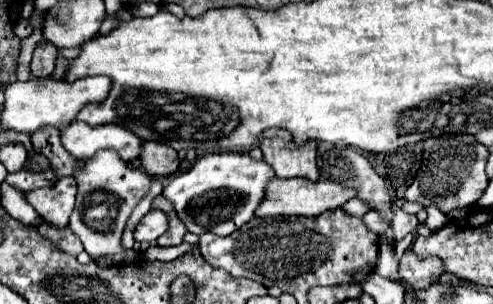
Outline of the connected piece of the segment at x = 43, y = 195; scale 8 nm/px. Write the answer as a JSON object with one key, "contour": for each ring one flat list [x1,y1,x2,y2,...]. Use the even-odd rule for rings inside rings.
{"contour":[[72,176,60,178,54,186,26,192,26,200,44,222,64,230,68,228,68,218,76,200,76,180]]}

